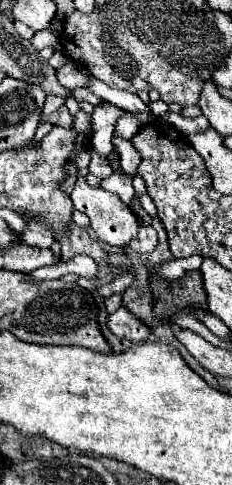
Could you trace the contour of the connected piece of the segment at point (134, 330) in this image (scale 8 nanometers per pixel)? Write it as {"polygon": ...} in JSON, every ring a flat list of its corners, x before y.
{"polygon":[[120,307,116,313,112,313,108,317,108,327,114,335,130,339,134,343,140,343,140,341,148,339,150,333,152,333,152,329,142,319,132,315,130,309,126,309,126,307]]}

